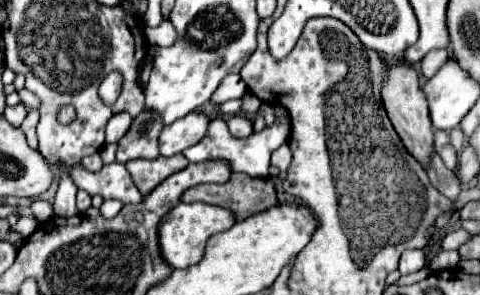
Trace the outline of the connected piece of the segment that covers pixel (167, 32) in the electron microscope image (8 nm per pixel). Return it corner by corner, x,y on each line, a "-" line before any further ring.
166,19
158,27
146,27
144,35
150,45
172,45
174,37
176,37
172,23

